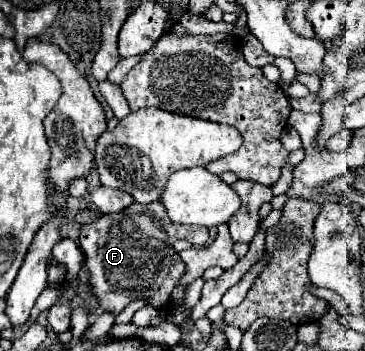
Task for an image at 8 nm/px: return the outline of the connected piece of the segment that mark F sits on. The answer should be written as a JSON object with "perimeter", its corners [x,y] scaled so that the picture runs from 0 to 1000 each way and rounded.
{"perimeter":[[[441,573],[359,590],[310,607],[277,613],[260,635],[222,647],[222,709],[238,726],[244,772],[244,823],[266,846],[266,863],[326,897],[353,858],[397,858],[408,875],[452,880],[468,875],[468,835],[507,783],[512,761],[474,709],[474,687],[507,675],[523,698],[562,698],[573,681],[567,647],[496,647],[490,635],[463,635],[452,590]]]}

